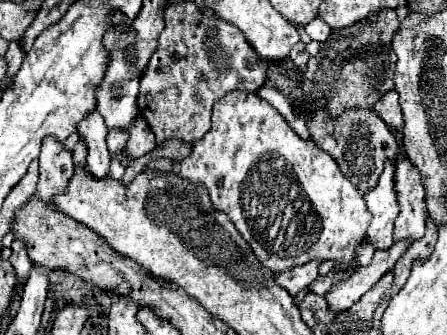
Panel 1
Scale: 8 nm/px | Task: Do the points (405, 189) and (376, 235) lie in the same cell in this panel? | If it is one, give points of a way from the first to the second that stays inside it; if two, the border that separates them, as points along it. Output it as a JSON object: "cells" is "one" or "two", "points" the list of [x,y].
{"cells":"two","points":[[393,242],[395,222],[398,218],[398,215],[400,214],[400,206],[394,189],[395,166]]}

